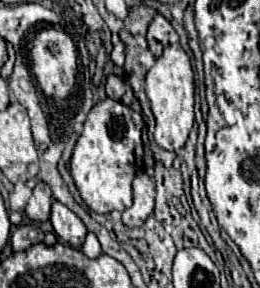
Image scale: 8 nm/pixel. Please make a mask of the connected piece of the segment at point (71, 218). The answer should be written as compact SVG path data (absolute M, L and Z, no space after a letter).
M52 202L52 218L50 220L52 220L56 236L62 242L66 242L74 248L80 248L84 244L88 230L82 224L82 220L68 206L64 206L60 202Z

